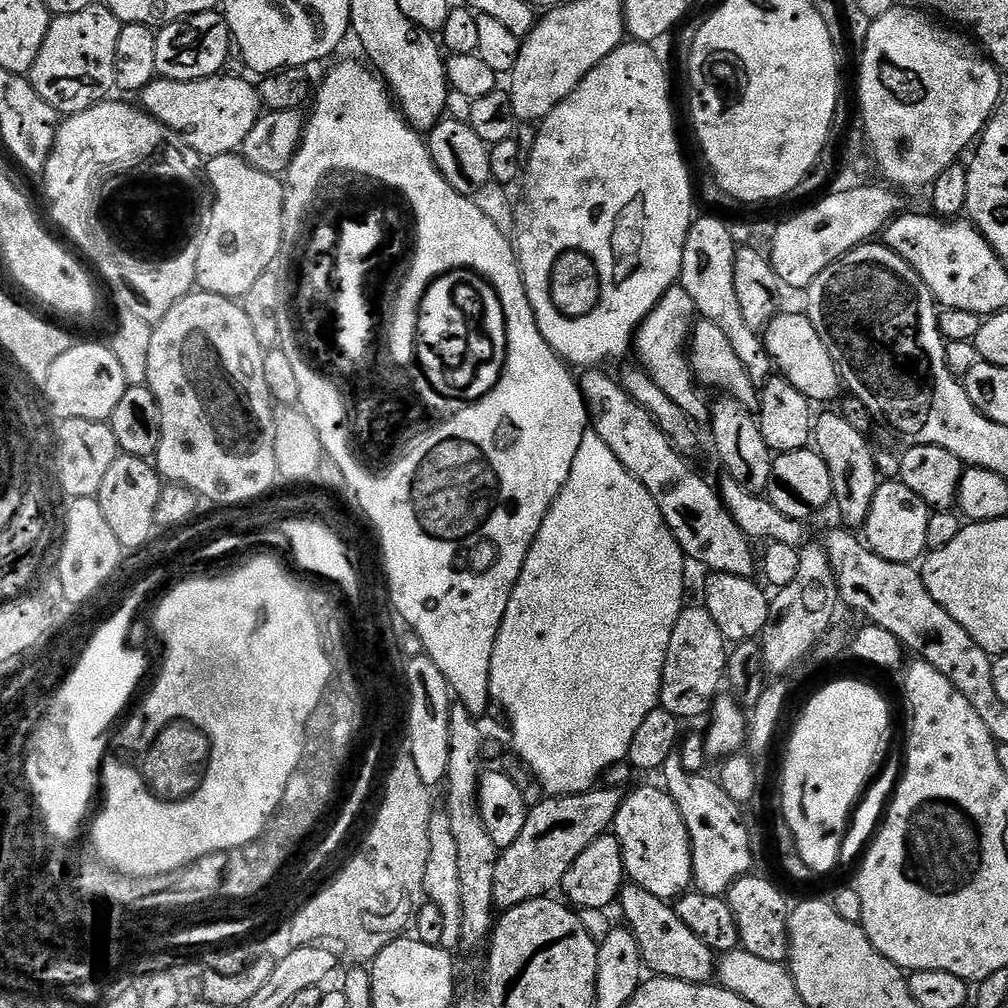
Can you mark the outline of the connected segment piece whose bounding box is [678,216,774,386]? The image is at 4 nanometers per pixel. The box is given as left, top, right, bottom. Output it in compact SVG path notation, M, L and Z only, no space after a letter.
M704 216L693 219L690 230L686 234L686 246L682 254L682 270L678 284L694 300L700 320L714 322L714 326L722 329L734 354L746 366L746 374L752 383L764 386L769 383L774 372L770 354L766 350L761 333L750 330L746 326L746 317L738 303L738 293L734 291L734 258L736 257L737 241L732 239L731 227L723 224L716 216Z

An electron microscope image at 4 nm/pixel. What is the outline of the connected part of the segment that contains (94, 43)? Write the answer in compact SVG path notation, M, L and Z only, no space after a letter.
M93 2L78 14L55 17L46 30L42 50L34 58L30 79L34 90L61 114L92 108L113 95L116 86L114 50L118 50L120 19L102 2Z

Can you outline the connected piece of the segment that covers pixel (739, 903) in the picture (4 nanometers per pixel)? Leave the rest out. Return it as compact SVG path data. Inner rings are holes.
M757 874L738 878L726 894L726 901L738 922L739 947L766 962L784 964L788 958L788 917L790 903L768 880Z

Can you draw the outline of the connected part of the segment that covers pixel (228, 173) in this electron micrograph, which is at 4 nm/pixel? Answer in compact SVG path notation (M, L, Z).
M229 154L226 156L214 156L207 161L206 175L211 185L211 195L214 197L212 201L212 219L210 221L210 230L206 233L205 241L202 242L202 248L198 252L196 284L199 291L209 292L210 294L218 294L229 298L243 298L246 290L250 290L250 286L254 286L254 282L258 282L258 278L262 278L262 274L269 271L277 263L277 256L282 246L282 234L286 229L284 222L284 198L286 195L285 185L282 183L280 176L271 176L262 170L258 170L254 166L250 166L244 161L243 155Z

